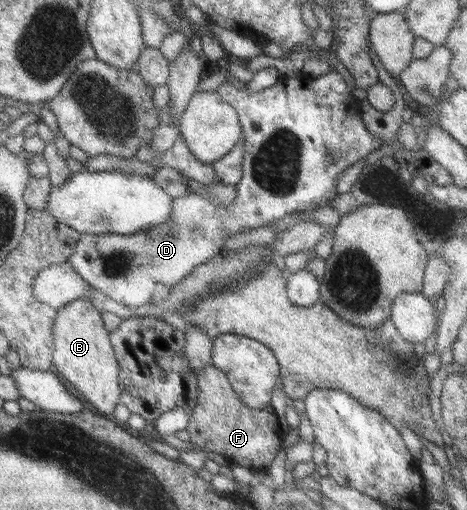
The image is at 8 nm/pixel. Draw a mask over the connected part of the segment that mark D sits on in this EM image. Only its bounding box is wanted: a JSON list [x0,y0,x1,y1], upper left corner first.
[69,68,383,308]

